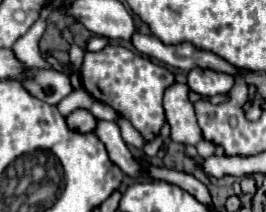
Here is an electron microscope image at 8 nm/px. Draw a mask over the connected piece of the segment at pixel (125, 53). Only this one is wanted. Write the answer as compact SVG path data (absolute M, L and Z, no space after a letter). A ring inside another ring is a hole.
M106 44L100 52L84 52L82 60L82 86L98 102L112 106L118 114L128 118L144 140L154 140L166 124L162 110L162 94L174 82L174 74L160 64L132 52L120 44Z

